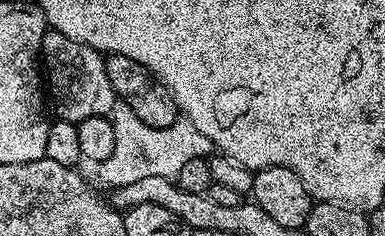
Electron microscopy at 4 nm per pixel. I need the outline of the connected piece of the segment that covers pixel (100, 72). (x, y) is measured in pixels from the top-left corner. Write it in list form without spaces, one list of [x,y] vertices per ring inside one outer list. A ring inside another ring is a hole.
[[[49,30],[42,38],[40,56],[46,88],[51,99],[52,96],[56,99],[55,115],[59,119],[79,122],[95,116],[113,115],[112,107],[117,107],[118,101],[114,86],[110,86],[110,78],[106,78],[106,66],[101,53],[82,42],[74,42],[74,38],[66,38],[66,34]]]

